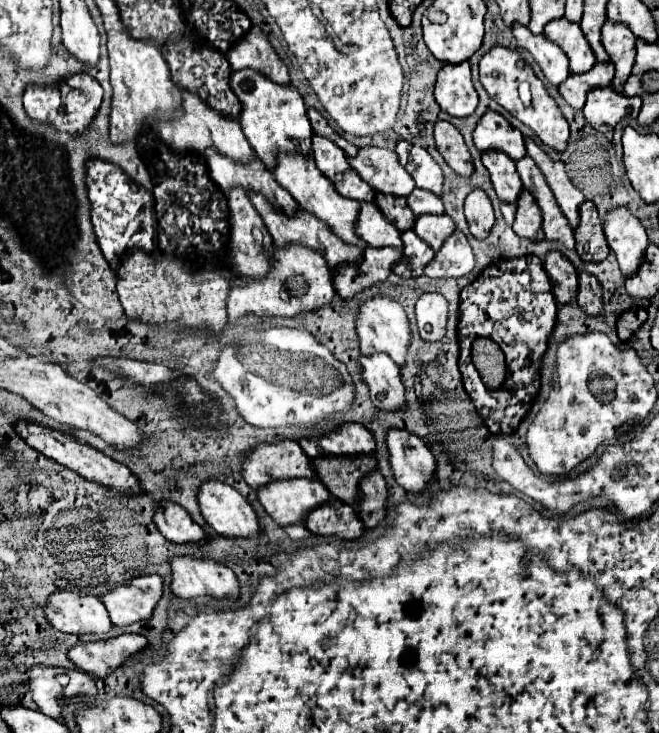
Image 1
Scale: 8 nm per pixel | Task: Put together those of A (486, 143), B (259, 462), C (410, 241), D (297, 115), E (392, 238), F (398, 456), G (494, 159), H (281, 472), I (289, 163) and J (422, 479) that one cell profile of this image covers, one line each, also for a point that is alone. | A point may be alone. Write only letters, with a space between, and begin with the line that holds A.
A
B H
C
D
E
F J
G
I

